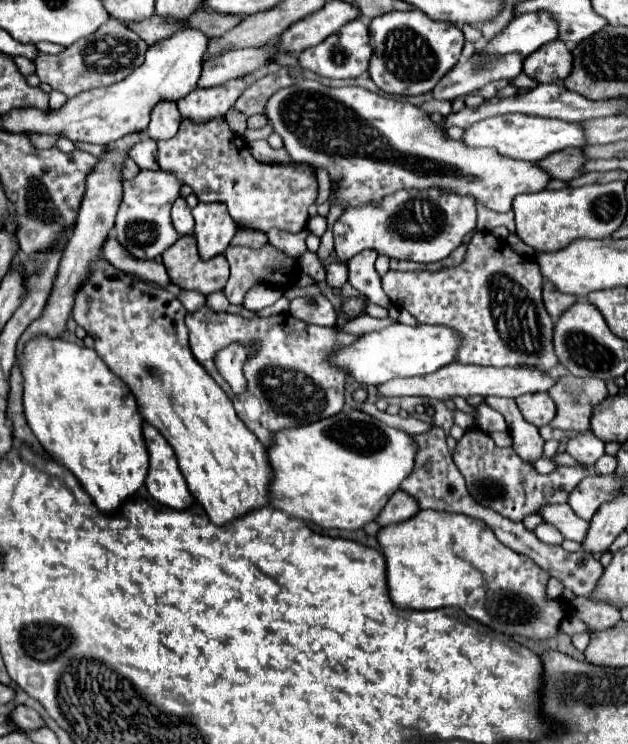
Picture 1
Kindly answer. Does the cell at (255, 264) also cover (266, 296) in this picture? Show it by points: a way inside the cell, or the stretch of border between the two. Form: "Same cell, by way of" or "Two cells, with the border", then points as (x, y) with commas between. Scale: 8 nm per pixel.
Two cells, with the border (242, 305), (247, 292), (255, 288), (255, 286), (270, 285), (284, 288)

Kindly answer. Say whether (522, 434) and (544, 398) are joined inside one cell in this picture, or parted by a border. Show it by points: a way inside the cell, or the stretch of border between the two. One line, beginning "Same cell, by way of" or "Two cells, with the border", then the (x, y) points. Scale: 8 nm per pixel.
Two cells, with the border (515, 399), (515, 402), (517, 403), (517, 406), (519, 407), (521, 414), (523, 414), (523, 416), (527, 419), (527, 422), (534, 424), (539, 429)

